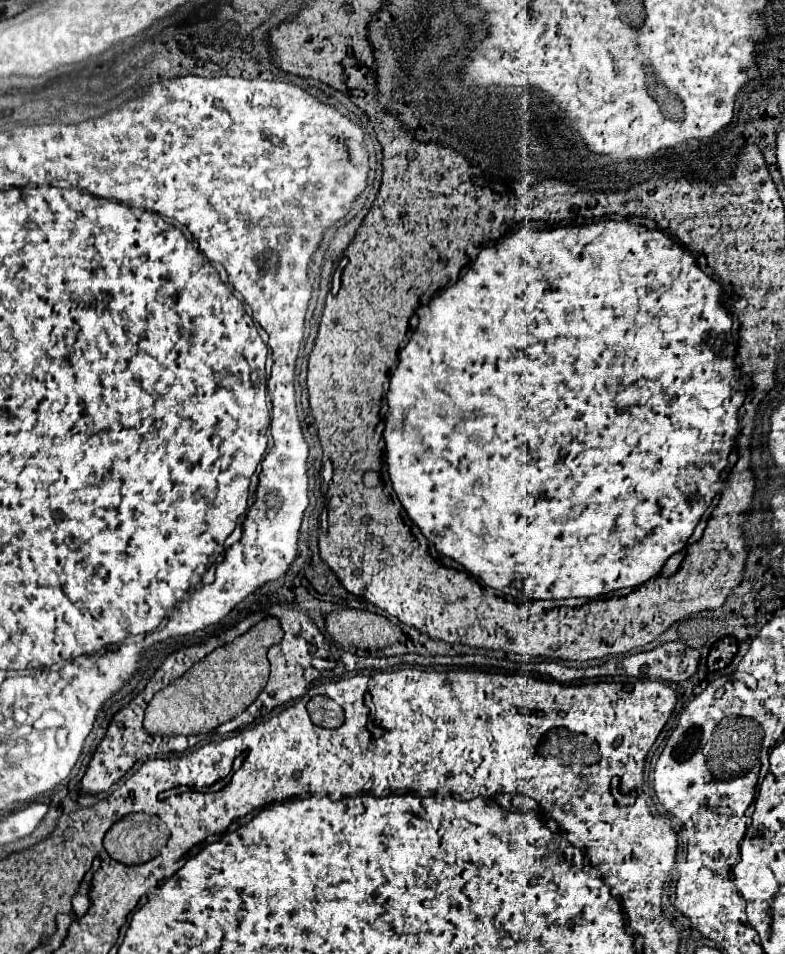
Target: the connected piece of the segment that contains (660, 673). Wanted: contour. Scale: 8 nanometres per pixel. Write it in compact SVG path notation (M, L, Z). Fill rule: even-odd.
M666 642L648 652L638 652L622 658L622 668L636 678L684 682L700 662L700 652L684 646L684 642Z

